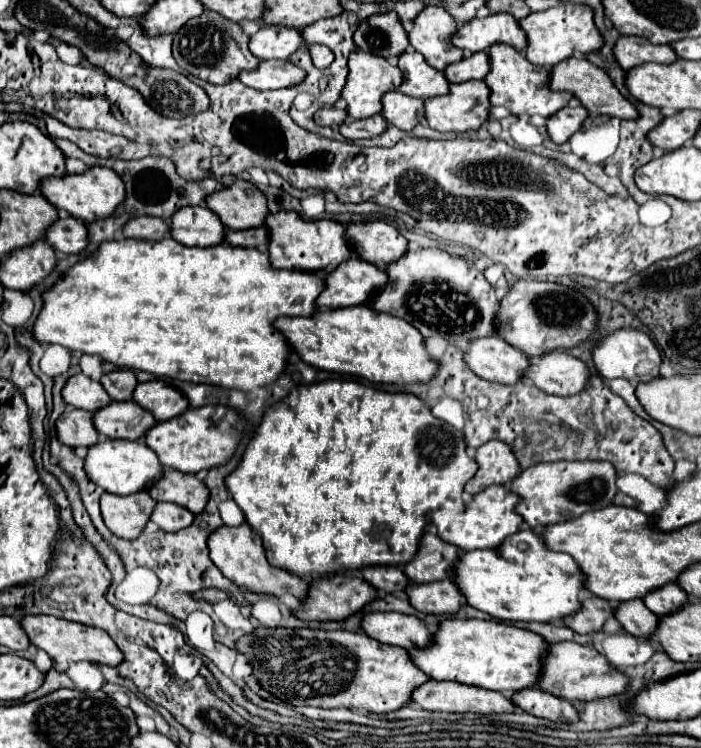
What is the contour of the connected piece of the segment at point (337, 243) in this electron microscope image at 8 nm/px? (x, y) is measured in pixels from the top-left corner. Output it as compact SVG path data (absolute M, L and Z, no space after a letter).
M296 211L268 213L264 227L270 231L270 263L274 269L298 269L328 275L342 261L350 257L350 247L344 239L344 225L330 219L306 221Z

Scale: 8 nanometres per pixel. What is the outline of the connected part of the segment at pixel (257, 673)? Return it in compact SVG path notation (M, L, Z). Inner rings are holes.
M256 627L250 633L236 639L234 649L248 657L252 665L252 675L260 681L260 687L278 697L280 701L292 705L312 705L324 709L336 707L356 707L370 713L396 711L410 703L412 691L428 681L428 677L412 665L406 649L394 645L382 645L368 639L364 633L350 631L322 631L322 629L288 629L288 627Z

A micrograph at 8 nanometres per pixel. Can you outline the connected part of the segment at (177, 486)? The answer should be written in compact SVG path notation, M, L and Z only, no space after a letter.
M164 471L158 483L148 487L148 493L154 501L170 501L190 509L198 515L206 501L210 499L210 491L196 475L186 475L182 471Z

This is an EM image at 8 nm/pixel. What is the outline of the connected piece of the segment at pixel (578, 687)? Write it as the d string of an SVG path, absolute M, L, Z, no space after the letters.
M562 641L548 645L542 673L540 673L540 689L556 695L566 697L570 701L592 701L598 697L618 695L628 687L628 677L618 673L604 655L600 655L590 645L578 645L574 641Z

